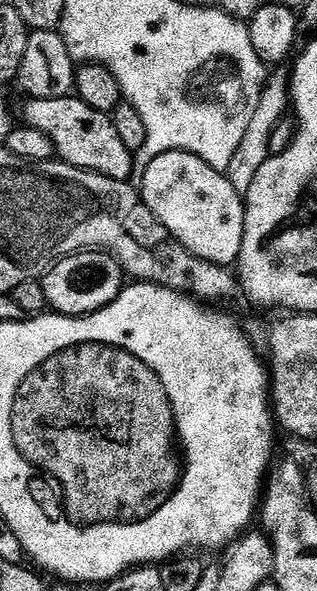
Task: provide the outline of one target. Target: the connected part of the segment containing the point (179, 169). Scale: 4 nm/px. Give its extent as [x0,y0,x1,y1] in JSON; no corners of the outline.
[142,149,245,267]

